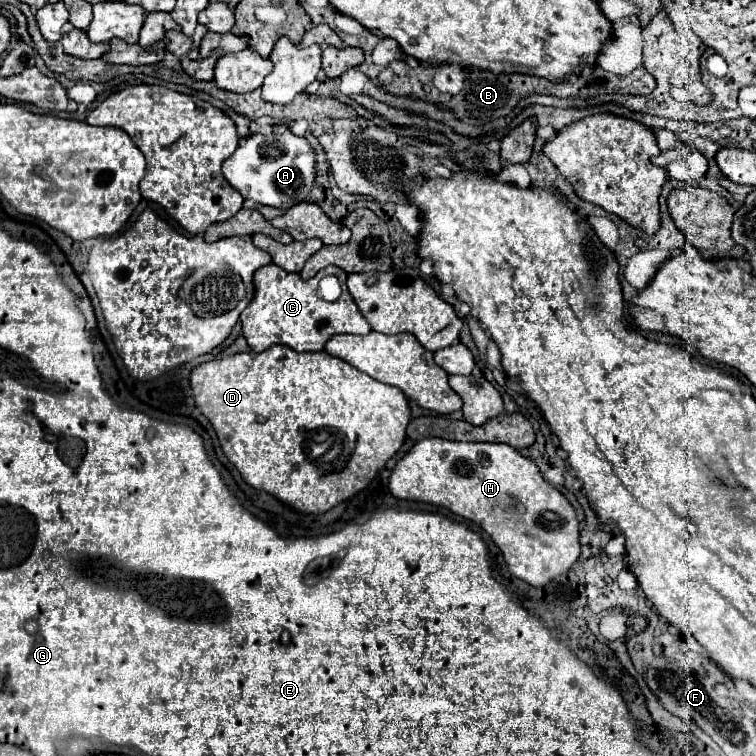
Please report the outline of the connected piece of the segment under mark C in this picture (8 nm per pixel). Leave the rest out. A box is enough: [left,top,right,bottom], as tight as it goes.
[241,263,371,353]

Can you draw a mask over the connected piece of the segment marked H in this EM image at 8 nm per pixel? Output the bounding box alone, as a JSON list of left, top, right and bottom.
[389,439,579,587]

